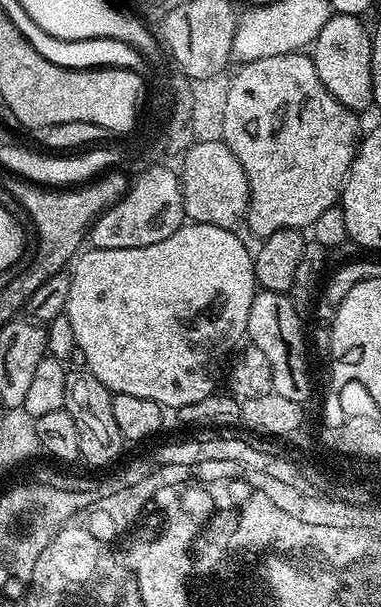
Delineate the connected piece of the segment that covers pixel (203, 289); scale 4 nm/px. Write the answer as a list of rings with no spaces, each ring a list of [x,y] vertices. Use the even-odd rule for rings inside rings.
[[[188,222],[178,227],[169,237],[165,237],[165,241],[157,241],[157,245],[122,247],[121,249],[87,249],[74,260],[69,271],[71,284],[65,314],[70,324],[73,325],[73,337],[78,354],[83,354],[83,359],[87,362],[84,363],[86,370],[91,371],[93,377],[101,381],[101,385],[105,385],[117,395],[129,393],[132,397],[146,397],[148,401],[157,401],[165,409],[171,409],[171,407],[178,409],[185,405],[193,405],[193,401],[201,401],[201,397],[216,394],[218,387],[215,386],[219,383],[219,366],[222,365],[223,358],[235,346],[234,351],[244,342],[249,325],[249,309],[257,293],[252,248],[247,248],[235,234],[236,232],[230,227]]]

